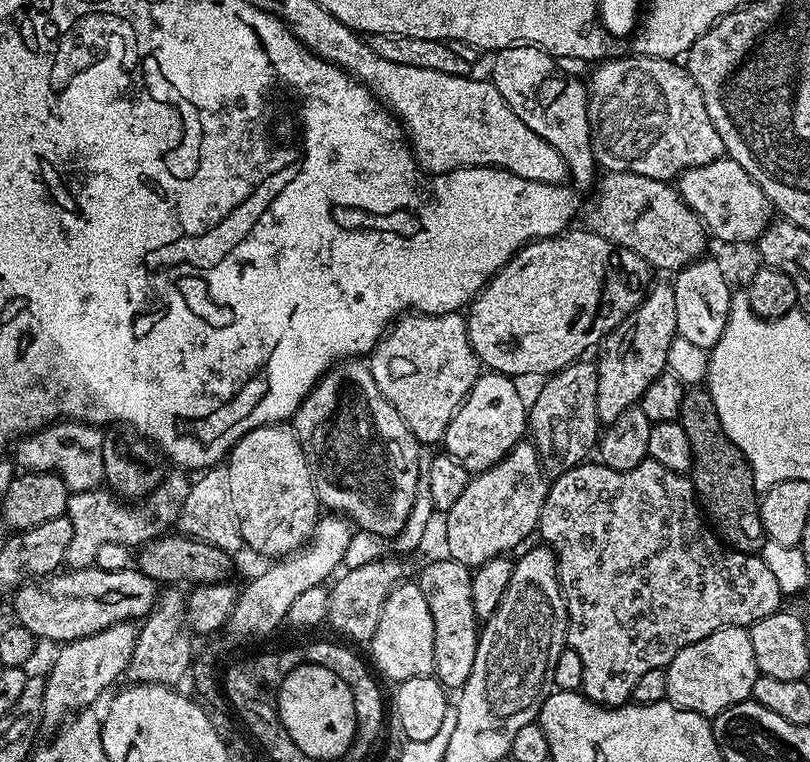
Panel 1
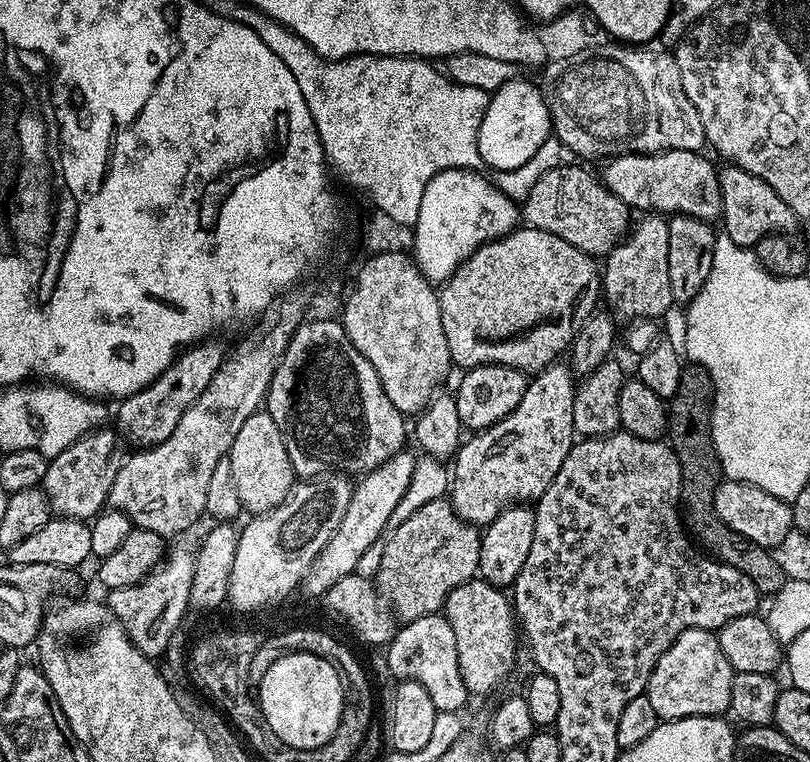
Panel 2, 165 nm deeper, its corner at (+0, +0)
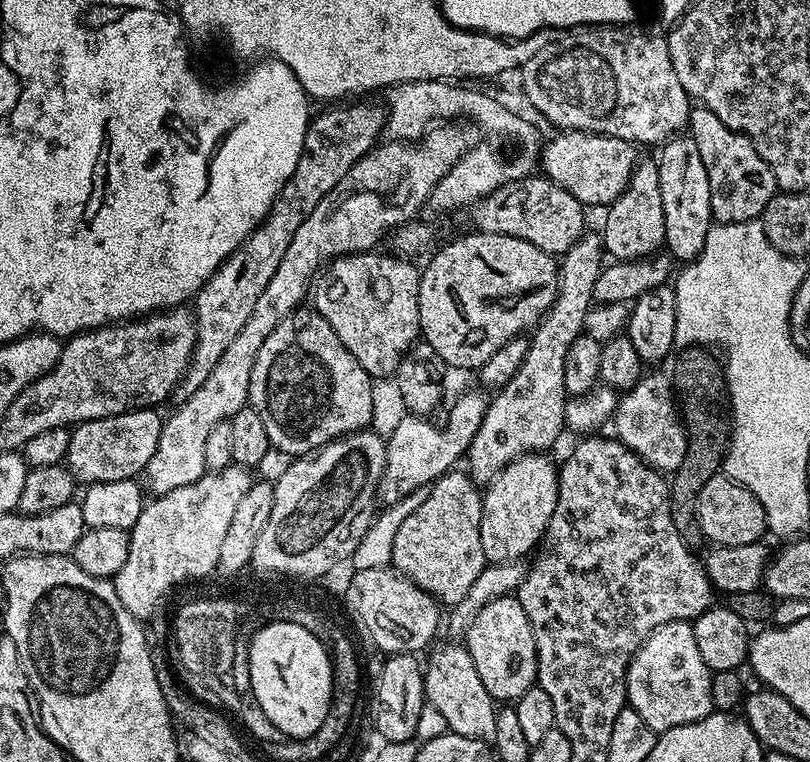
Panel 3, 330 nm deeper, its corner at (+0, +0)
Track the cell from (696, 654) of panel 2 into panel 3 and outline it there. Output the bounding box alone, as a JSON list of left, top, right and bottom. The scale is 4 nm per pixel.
[626,620,714,734]

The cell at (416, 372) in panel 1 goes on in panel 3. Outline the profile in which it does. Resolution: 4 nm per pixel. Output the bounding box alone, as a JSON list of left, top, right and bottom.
[314,250,421,378]

